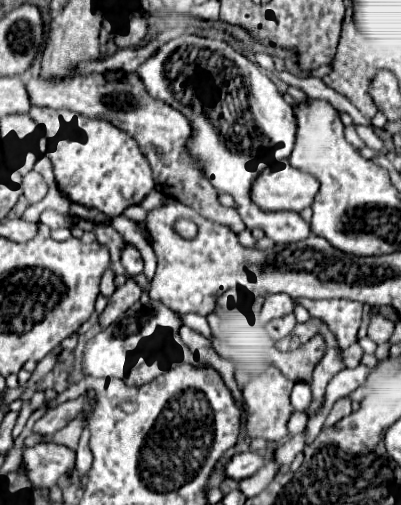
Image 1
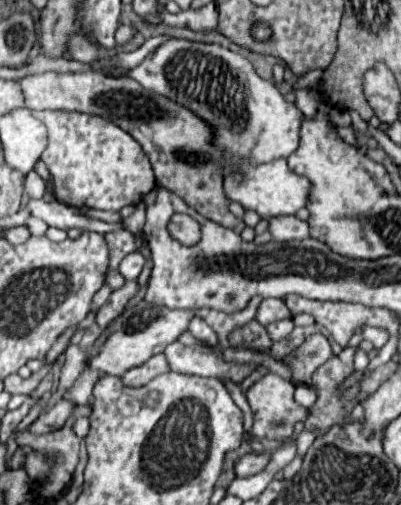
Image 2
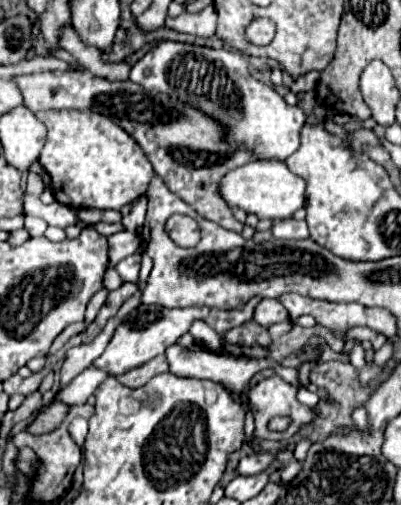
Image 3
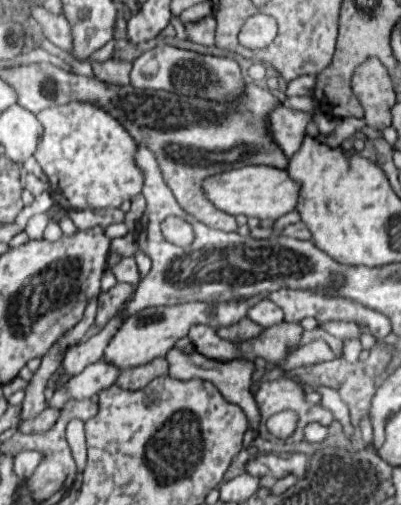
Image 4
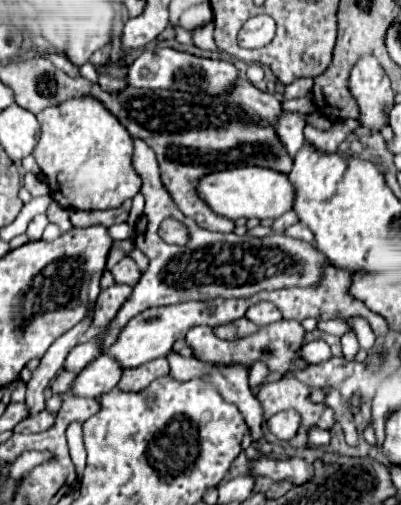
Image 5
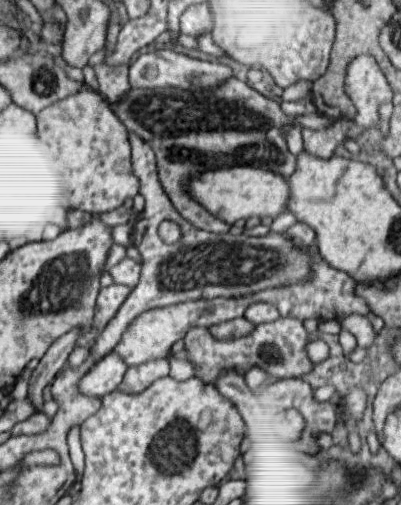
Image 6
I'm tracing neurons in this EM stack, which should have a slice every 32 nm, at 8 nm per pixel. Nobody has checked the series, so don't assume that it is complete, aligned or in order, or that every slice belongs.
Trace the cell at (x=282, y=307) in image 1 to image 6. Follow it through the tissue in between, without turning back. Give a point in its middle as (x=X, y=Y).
(x=259, y=313)

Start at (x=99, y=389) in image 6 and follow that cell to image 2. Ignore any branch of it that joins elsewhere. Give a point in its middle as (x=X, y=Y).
(x=83, y=387)

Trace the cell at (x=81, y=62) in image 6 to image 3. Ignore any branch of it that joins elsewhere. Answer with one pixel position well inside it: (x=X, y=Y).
(x=95, y=10)

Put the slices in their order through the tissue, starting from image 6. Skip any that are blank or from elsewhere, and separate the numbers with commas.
6, 5, 4, 3, 2, 1

